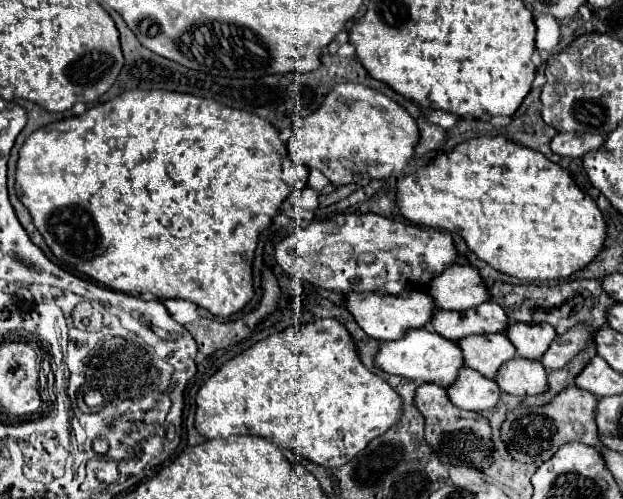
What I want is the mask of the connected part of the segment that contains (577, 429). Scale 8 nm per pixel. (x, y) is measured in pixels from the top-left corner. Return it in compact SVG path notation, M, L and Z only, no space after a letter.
M570 385L562 389L550 403L546 405L534 405L534 407L514 407L506 413L506 419L500 427L500 437L506 443L508 453L518 463L534 463L542 465L548 461L556 449L560 449L564 443L584 443L590 447L600 447L598 439L598 427L594 423L594 407L596 397L584 389L576 389L576 385Z

